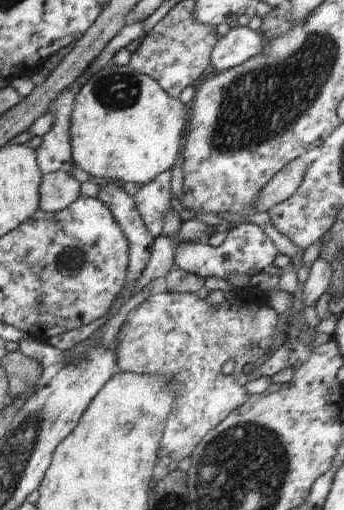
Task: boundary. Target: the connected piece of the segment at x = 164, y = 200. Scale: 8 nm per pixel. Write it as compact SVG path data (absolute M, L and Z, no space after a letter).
M167 170L159 174L154 181L149 182L147 185L141 187L133 196L136 208L142 215L149 232L158 238L162 236L163 231L163 218L170 212L176 211L172 202L172 171Z

